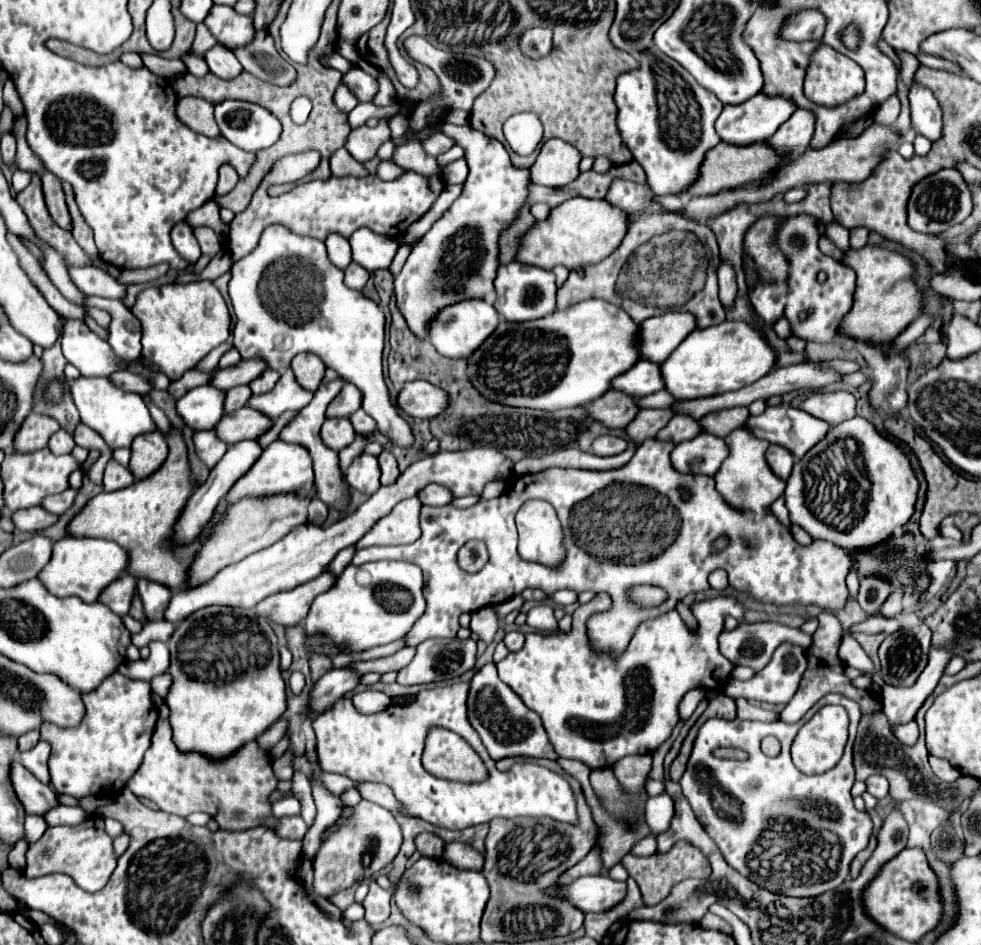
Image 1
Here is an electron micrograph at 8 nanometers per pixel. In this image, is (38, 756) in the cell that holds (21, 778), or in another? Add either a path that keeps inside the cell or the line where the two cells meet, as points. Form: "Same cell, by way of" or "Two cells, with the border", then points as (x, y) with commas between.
Two cells, with the border (18, 759), (19, 763), (22, 763), (26, 770), (29, 770), (38, 780), (42, 781), (42, 784), (51, 785)

